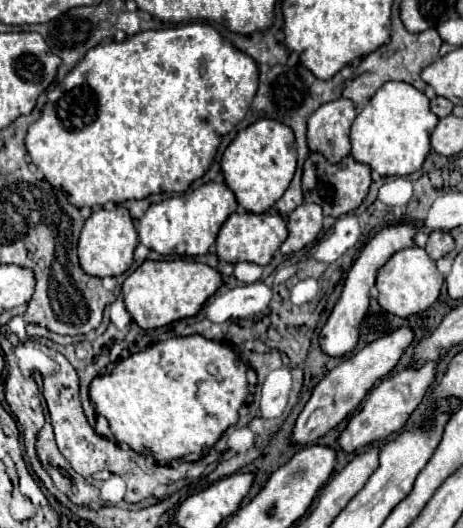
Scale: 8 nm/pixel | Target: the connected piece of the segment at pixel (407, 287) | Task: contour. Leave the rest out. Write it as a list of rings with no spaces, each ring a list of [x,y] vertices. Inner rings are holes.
[[[417,246],[395,252],[377,272],[377,290],[379,290],[377,300],[381,308],[401,318],[427,310],[439,298],[441,286],[443,286],[443,276],[439,274],[435,262],[423,248]]]

